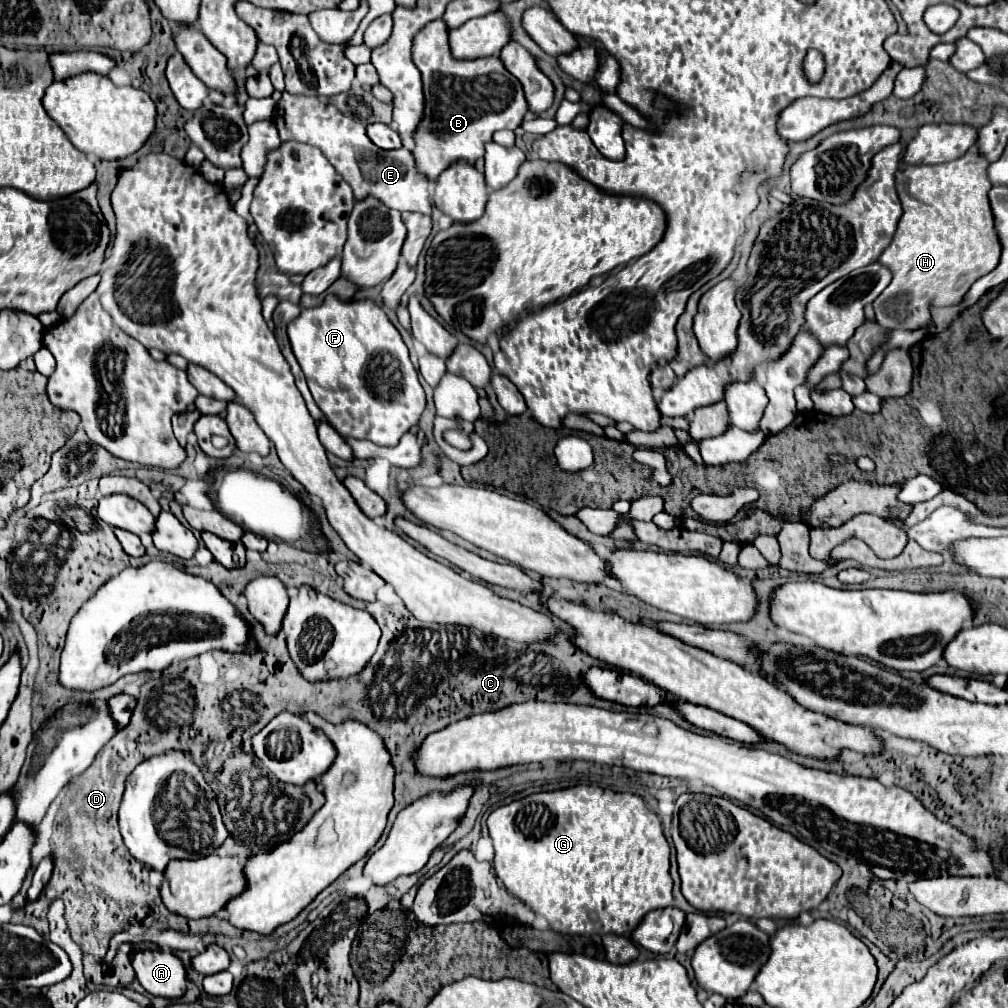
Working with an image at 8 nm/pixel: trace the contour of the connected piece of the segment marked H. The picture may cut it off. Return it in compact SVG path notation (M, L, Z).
M973 145L965 155L961 155L955 161L949 161L949 163L939 163L939 165L901 165L901 169L897 171L897 193L899 193L899 199L901 199L901 205L903 205L903 215L899 219L893 243L879 257L879 261L893 271L891 285L875 299L875 319L877 319L879 325L883 325L887 329L919 329L919 327L929 323L929 319L931 319L929 309L931 307L947 307L951 303L957 303L981 275L987 275L989 271L993 271L997 267L999 255L1001 255L1001 247L999 247L999 235L995 235L995 217L991 213L989 197L987 197L987 193L991 189L991 181L987 179L987 167L989 167L989 163L987 163L987 159L983 159L983 155L979 153L977 145Z

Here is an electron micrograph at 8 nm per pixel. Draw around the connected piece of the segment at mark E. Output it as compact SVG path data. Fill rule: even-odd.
M283 91L283 97L277 103L275 125L281 141L299 141L319 147L335 171L351 185L357 201L375 197L383 201L383 205L401 213L419 211L423 215L431 215L429 181L415 169L411 151L405 147L395 151L383 151L375 147L365 135L365 125L355 119L347 119L337 107L323 103L317 97L297 97Z

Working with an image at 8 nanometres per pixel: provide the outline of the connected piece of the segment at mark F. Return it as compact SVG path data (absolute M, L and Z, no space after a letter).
M327 295L319 307L303 309L301 315L287 325L287 335L317 407L341 437L369 439L377 445L395 445L401 435L419 423L425 409L425 391L415 375L407 345L375 301L341 301L335 295Z

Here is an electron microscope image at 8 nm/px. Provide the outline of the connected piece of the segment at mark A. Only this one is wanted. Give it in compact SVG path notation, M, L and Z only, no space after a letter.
M137 951L131 957L135 977L143 989L157 997L177 999L183 997L187 985L187 973L179 957L169 951Z

